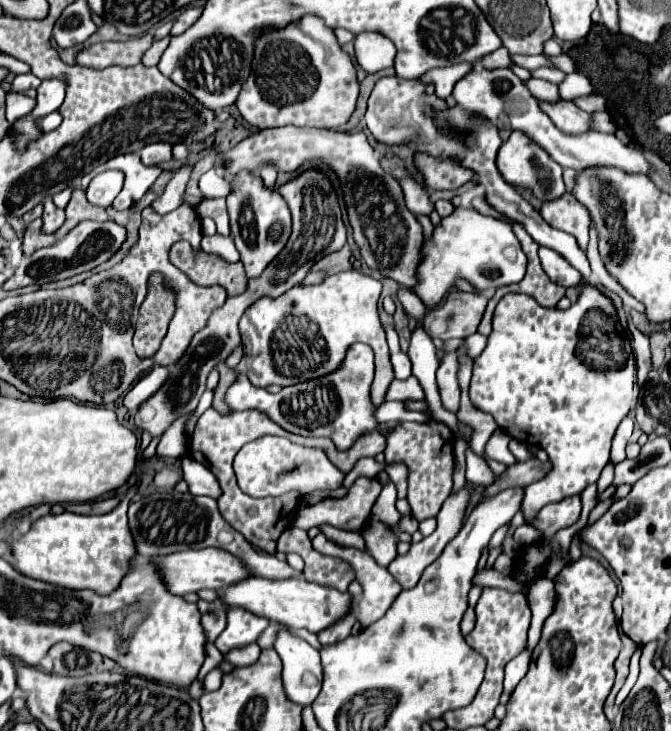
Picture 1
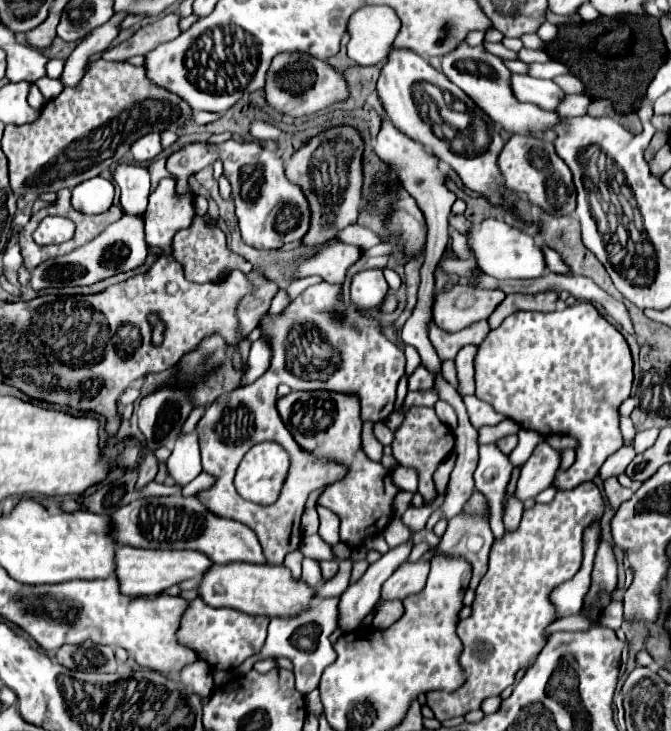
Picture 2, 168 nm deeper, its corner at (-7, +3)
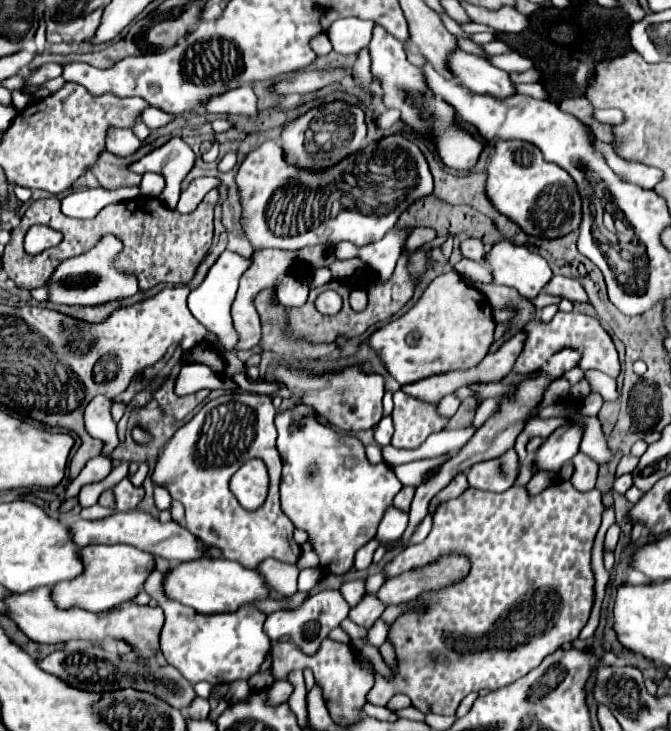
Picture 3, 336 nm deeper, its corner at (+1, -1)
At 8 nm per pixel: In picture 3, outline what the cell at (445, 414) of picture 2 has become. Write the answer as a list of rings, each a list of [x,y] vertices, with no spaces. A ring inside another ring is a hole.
[[[448,394],[448,396],[444,396],[444,398],[438,402],[438,414],[450,418],[450,416],[458,410],[460,402],[462,402],[462,400],[460,400],[456,394]]]

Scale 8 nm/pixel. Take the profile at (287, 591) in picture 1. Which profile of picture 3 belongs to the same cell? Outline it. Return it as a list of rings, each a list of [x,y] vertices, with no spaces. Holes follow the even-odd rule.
[[[196,558],[180,562],[168,570],[168,574],[162,580],[162,588],[166,598],[190,606],[202,614],[230,612],[242,604],[250,604],[254,600],[268,596],[268,586],[256,570],[244,568],[238,562],[226,558]]]

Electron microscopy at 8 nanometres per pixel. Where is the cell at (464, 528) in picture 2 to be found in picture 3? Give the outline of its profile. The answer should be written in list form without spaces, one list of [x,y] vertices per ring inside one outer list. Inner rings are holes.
[[[452,554],[440,558],[436,564],[410,570],[400,574],[398,578],[390,578],[382,584],[382,588],[376,592],[376,598],[384,606],[398,606],[404,602],[414,600],[418,594],[426,590],[438,590],[452,582],[462,580],[470,570],[470,564],[464,556]]]

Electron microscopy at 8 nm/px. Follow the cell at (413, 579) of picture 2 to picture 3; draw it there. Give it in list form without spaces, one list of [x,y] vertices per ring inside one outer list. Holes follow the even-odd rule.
[[[364,596],[352,610],[350,610],[350,620],[358,626],[364,626],[366,630],[370,630],[374,626],[374,622],[380,618],[380,614],[384,612],[382,602],[376,600],[376,596]]]

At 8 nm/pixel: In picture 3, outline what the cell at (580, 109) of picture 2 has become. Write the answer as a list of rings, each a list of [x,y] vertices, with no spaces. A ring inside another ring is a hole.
[[[514,84],[518,90],[516,92],[520,92],[520,94],[528,94],[528,96],[532,96],[532,98],[540,98],[540,100],[546,100],[546,90],[542,90],[542,86],[540,84]]]

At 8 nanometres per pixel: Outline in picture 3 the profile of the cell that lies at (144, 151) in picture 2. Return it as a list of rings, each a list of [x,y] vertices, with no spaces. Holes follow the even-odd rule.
[[[108,128],[106,132],[106,150],[118,156],[130,156],[142,146],[130,128]]]

